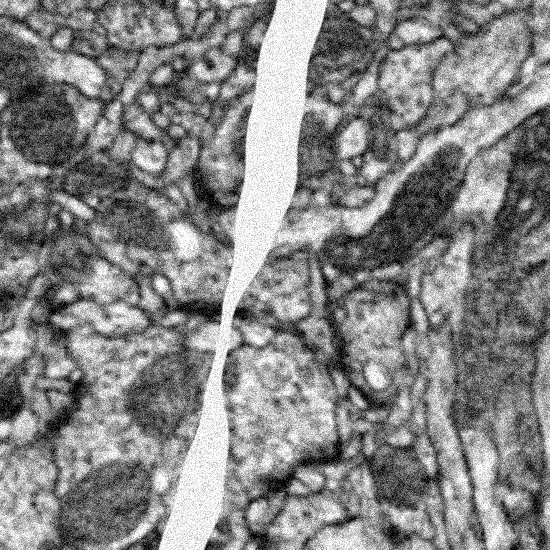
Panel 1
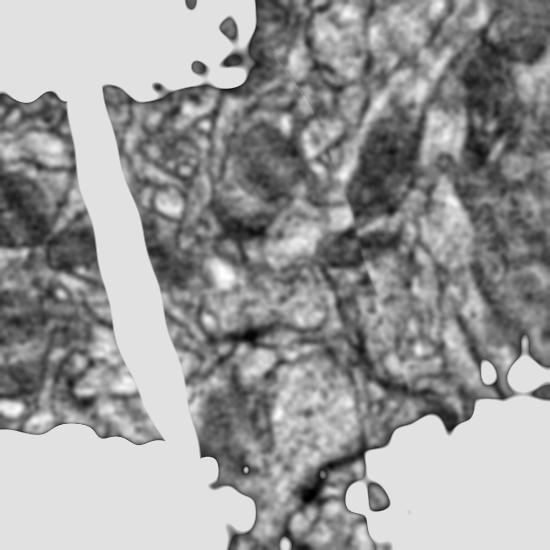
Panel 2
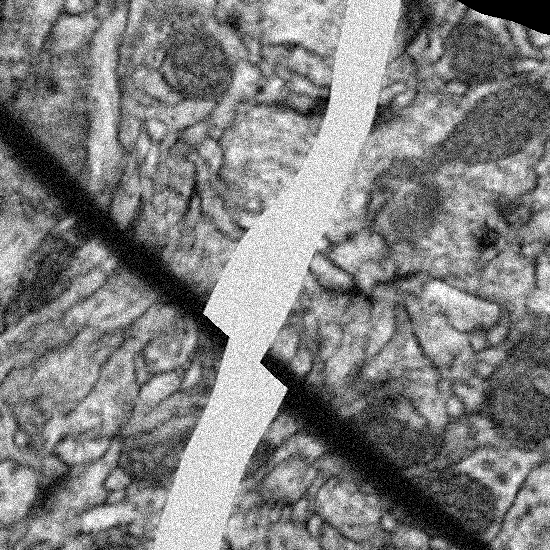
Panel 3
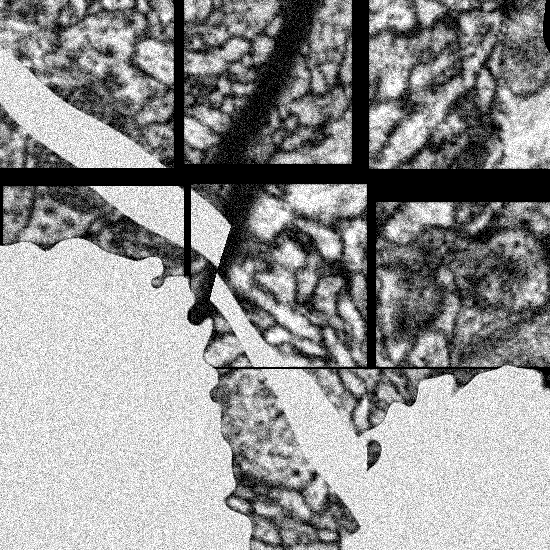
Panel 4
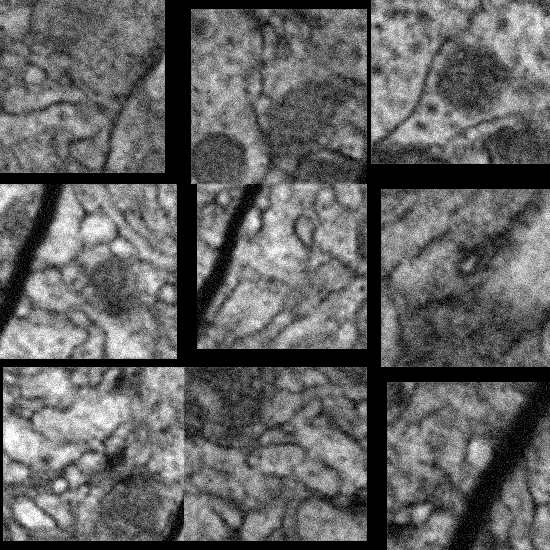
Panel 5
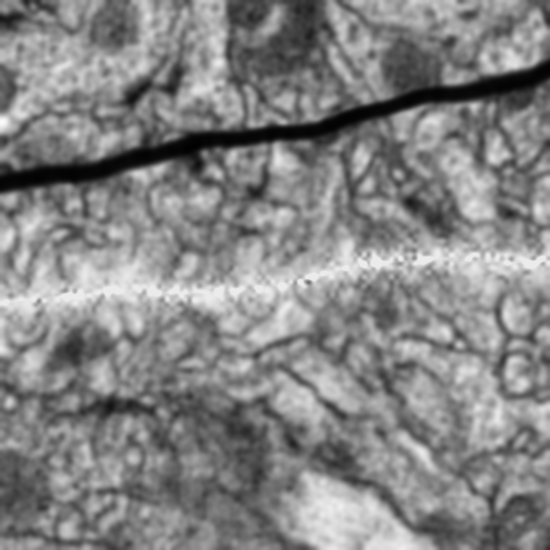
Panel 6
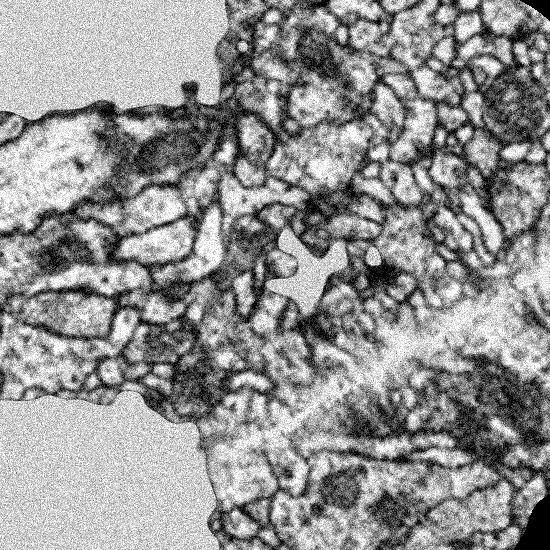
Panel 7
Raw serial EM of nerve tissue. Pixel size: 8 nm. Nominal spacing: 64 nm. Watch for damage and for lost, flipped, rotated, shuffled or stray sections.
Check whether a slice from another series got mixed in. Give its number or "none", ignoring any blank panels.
none

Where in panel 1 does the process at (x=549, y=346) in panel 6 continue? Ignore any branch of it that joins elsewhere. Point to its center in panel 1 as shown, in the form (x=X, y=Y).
(x=364, y=15)

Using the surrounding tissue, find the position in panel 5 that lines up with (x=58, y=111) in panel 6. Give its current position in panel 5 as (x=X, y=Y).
(x=256, y=98)

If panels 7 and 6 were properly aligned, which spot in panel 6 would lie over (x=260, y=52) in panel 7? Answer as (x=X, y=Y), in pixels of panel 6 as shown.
(x=96, y=394)

